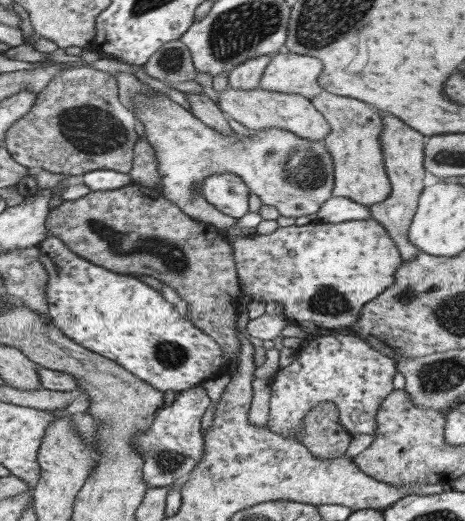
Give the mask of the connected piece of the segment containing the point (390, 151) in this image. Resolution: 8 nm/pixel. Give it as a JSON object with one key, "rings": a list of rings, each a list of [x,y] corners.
{"rings":[[[381,110],[377,112],[380,114],[382,121],[382,128],[379,135],[381,155],[391,191],[383,201],[373,204],[368,208],[371,219],[378,222],[386,230],[393,243],[397,245],[396,248],[400,253],[403,263],[414,260],[414,257],[421,252],[408,242],[408,231],[416,210],[419,194],[424,188],[423,156],[425,136],[411,129],[395,116],[391,116]]]}

